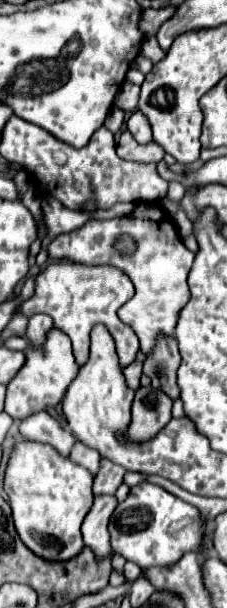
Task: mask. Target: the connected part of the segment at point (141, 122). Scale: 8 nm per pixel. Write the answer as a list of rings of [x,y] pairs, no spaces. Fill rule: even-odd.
[[[135,112],[135,114],[127,120],[127,130],[133,134],[133,138],[135,138],[139,144],[149,144],[149,142],[153,140],[149,122],[147,122],[147,118],[145,118],[141,112]]]

